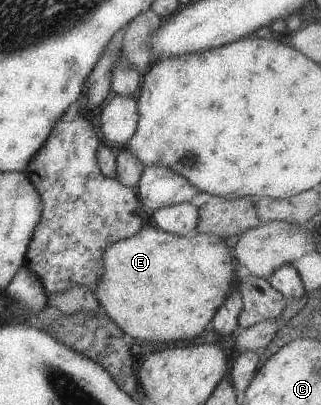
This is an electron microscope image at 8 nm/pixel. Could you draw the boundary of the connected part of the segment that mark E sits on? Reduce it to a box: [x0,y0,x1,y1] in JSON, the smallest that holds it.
[94,224,237,341]

